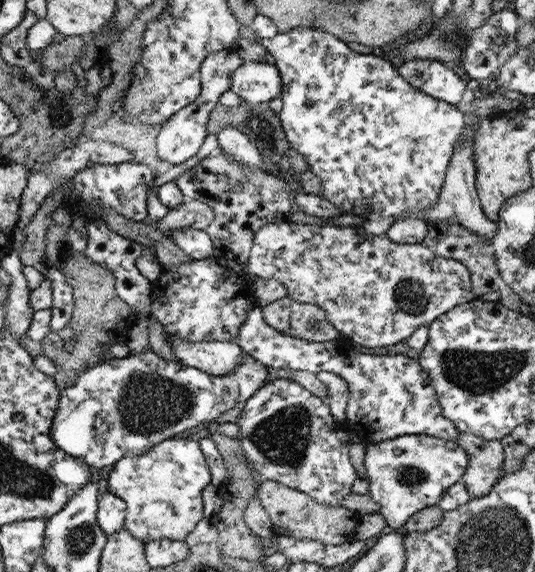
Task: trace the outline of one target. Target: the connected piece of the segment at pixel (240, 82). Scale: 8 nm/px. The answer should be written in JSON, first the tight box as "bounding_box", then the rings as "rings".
{"bounding_box":[231,59,282,103],"rings":[[[271,59],[244,62],[232,75],[231,90],[246,103],[270,103],[282,95],[282,74]]]}

